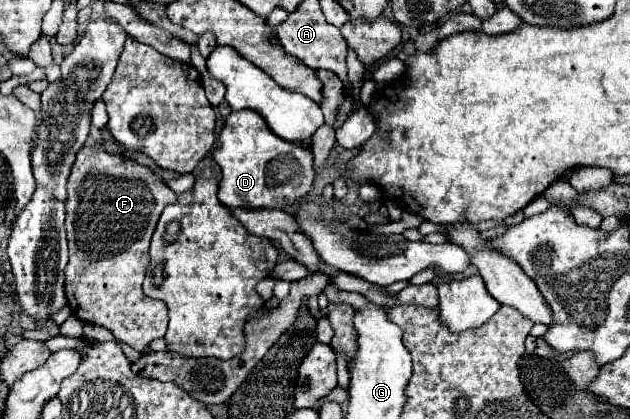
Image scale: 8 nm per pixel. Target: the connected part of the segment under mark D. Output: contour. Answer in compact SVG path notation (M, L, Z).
M232 111L218 137L214 161L222 169L218 199L228 209L284 209L308 195L314 169L312 151L282 141L254 111Z

